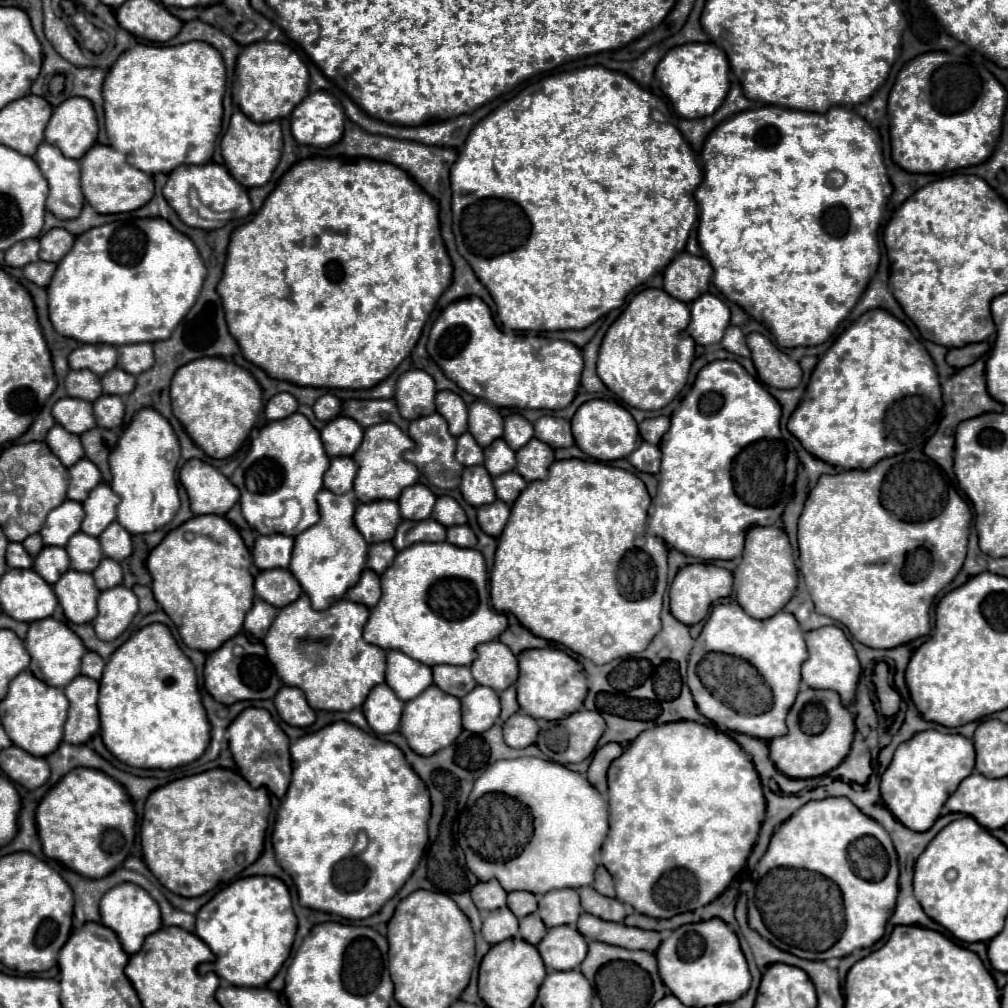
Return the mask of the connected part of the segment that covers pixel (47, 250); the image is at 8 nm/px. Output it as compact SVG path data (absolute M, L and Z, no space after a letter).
M50 229L40 237L40 259L58 263L74 243L74 235L66 229Z

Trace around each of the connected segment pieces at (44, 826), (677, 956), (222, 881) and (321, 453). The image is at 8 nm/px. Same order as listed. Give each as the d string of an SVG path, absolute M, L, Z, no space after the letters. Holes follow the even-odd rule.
M84 767L64 775L40 801L36 823L44 855L88 879L102 879L118 869L130 855L136 835L136 813L126 789L110 775Z
M722 919L682 925L656 951L658 969L664 985L688 1007L708 1007L734 1003L748 993L752 975L738 937Z
M212 769L172 781L152 791L146 801L140 827L144 863L168 891L180 897L200 897L218 885L226 885L258 859L264 847L268 815L268 791L250 787L232 769ZM240 853L244 855L242 865L236 863Z
M294 413L288 419L264 425L252 441L250 453L230 477L230 481L240 489L242 515L250 529L260 535L284 533L296 537L318 523L316 493L322 489L322 477L328 465L330 459L322 447L320 432L304 415Z

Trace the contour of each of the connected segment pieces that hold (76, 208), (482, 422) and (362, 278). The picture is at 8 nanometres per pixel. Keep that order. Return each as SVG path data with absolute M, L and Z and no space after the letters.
M42 143L38 147L34 161L50 187L46 209L58 219L76 219L84 207L78 161L64 157L62 151L50 143Z
M474 401L468 407L468 431L480 447L488 447L502 437L502 415L496 407L484 401Z
M306 159L296 163L268 195L262 209L242 227L234 229L228 245L224 277L216 291L222 297L228 331L240 345L246 361L258 365L268 377L282 379L300 387L328 389L372 389L382 383L410 355L422 327L426 325L438 297L452 283L452 263L448 259L438 225L438 203L400 167L374 159Z

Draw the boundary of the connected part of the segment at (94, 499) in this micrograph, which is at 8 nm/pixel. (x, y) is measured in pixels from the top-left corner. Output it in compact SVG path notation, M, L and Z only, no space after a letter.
M100 483L100 487L96 487L82 503L86 511L86 517L82 521L82 531L86 535L98 537L116 519L118 503L120 503L120 497L110 489L110 485Z

